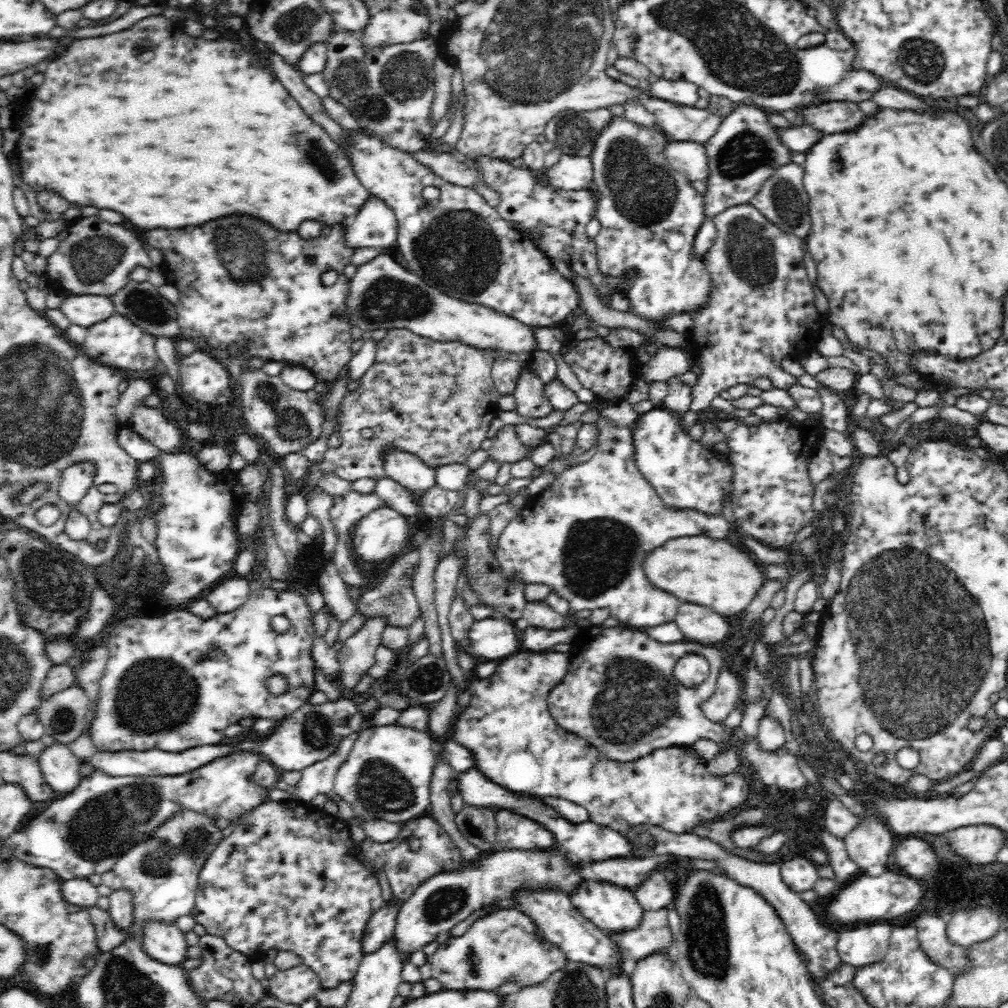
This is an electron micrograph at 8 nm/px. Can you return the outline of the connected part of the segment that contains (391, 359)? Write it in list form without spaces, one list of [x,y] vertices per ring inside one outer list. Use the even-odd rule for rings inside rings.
[[[405,328],[388,329],[388,333],[384,338],[378,342],[375,342],[375,360],[374,364],[370,366],[370,369],[366,371],[362,378],[358,380],[358,388],[353,391],[348,391],[346,396],[343,396],[342,402],[340,402],[339,409],[337,411],[337,421],[335,422],[335,432],[338,433],[340,444],[338,448],[328,449],[325,452],[324,458],[319,465],[311,466],[309,473],[305,476],[304,489],[307,487],[307,492],[310,492],[312,488],[316,488],[318,484],[318,478],[324,474],[324,472],[333,472],[340,478],[349,482],[354,480],[360,480],[361,478],[367,479],[380,479],[385,472],[385,457],[392,454],[394,451],[406,452],[406,454],[414,455],[415,458],[422,460],[423,463],[432,467],[433,469],[439,466],[447,464],[460,463],[464,464],[467,458],[475,450],[480,449],[480,444],[483,440],[486,440],[486,432],[492,424],[492,420],[498,416],[498,411],[501,408],[498,406],[497,400],[501,397],[501,394],[496,390],[494,381],[491,377],[491,368],[494,361],[501,357],[500,354],[494,348],[478,348],[476,345],[466,344],[460,340],[450,341],[438,341],[432,340],[420,335],[415,335],[414,332],[408,331]],[[372,427],[374,431],[373,437],[369,439],[363,439],[361,431],[364,428]]]

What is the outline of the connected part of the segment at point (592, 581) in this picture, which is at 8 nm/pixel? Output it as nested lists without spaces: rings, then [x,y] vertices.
[[[599,413],[597,426],[600,430],[596,454],[588,462],[562,470],[552,486],[539,496],[536,505],[519,510],[499,536],[498,562],[506,574],[513,574],[517,579],[526,580],[526,583],[550,586],[555,594],[569,603],[571,613],[608,608],[610,617],[620,618],[620,622],[634,628],[673,622],[680,604],[674,596],[654,588],[654,584],[642,576],[642,556],[646,556],[650,548],[662,546],[667,540],[681,536],[704,535],[712,539],[726,539],[734,523],[722,515],[666,510],[659,502],[654,487],[646,482],[636,466],[632,426],[617,424],[604,413]]]

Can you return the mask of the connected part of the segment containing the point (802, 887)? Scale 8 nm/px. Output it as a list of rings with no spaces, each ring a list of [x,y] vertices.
[[[804,856],[783,861],[779,867],[784,882],[797,893],[814,888],[816,880],[819,878],[817,865]]]

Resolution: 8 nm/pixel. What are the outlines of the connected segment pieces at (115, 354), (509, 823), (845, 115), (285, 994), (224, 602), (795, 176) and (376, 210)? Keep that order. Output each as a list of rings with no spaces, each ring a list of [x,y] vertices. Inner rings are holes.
[[[115,313],[110,318],[89,326],[80,350],[90,356],[95,363],[100,362],[106,367],[116,370],[138,371],[147,373],[157,368],[159,357],[154,349],[155,338],[131,323],[126,317]]]
[[[510,808],[495,809],[498,849],[546,849],[557,844],[538,821]]]
[[[828,102],[799,111],[806,123],[826,135],[847,133],[860,128],[868,116],[854,102]]]
[[[304,963],[288,970],[278,970],[269,978],[267,993],[288,1004],[299,1005],[315,997],[321,988],[321,979]]]
[[[232,574],[224,580],[224,584],[214,588],[205,600],[214,605],[216,613],[228,613],[246,603],[253,585],[246,578]]]
[[[793,162],[784,166],[780,165],[780,168],[774,171],[774,174],[766,180],[756,196],[751,198],[749,202],[779,229],[798,238],[805,238],[812,226],[809,194],[804,188],[804,171],[805,168],[802,165]]]
[[[370,197],[361,212],[343,228],[344,245],[384,250],[397,242],[397,223],[392,209],[378,197]]]

